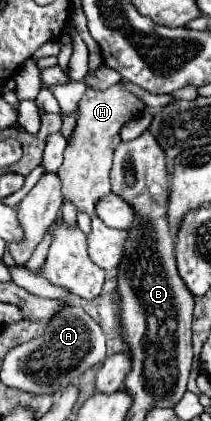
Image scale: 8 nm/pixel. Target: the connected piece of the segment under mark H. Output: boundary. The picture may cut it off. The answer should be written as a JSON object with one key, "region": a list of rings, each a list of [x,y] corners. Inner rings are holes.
{"region":[[[115,84],[109,90],[87,90],[85,96],[79,102],[79,120],[73,132],[73,140],[69,142],[67,150],[65,150],[65,160],[61,164],[61,170],[57,172],[61,182],[63,182],[63,198],[71,200],[77,210],[85,210],[89,216],[95,216],[95,204],[97,198],[101,198],[101,194],[109,194],[111,186],[109,186],[109,170],[111,170],[111,160],[113,160],[113,150],[115,146],[121,142],[119,138],[119,130],[123,124],[127,124],[129,120],[133,120],[135,116],[139,116],[145,110],[145,104],[131,92],[127,92],[123,88],[123,84]]]}

